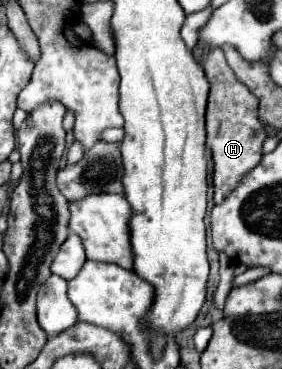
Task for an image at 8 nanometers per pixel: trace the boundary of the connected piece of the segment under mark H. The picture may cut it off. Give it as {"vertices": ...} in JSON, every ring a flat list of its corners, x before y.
{"vertices":[[220,48,208,50,202,68,210,82,208,108,206,108,206,146,212,152,212,162,214,162,214,172,212,172,214,202,220,204,228,196,228,192,236,188,240,178,260,162,262,142,266,138,266,132,256,114,258,100,250,94,250,90,242,82,238,82,232,68,226,64,224,52]]}

